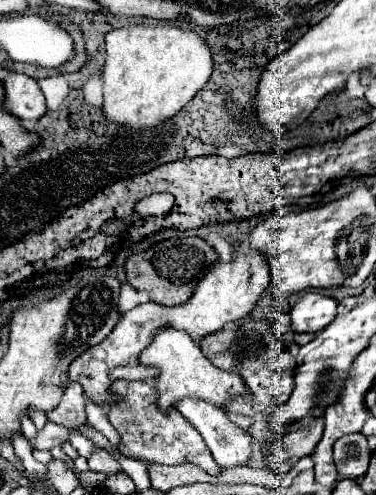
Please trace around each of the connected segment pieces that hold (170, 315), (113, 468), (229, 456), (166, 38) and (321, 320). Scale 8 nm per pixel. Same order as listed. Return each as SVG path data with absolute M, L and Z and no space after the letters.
M251 249L245 255L235 253L231 263L213 265L213 269L203 277L203 281L199 281L193 297L187 303L179 307L165 307L149 301L121 315L115 329L99 345L87 349L87 353L83 353L79 359L71 363L69 379L77 381L83 387L83 393L89 399L95 399L97 405L115 403L117 397L111 393L111 385L117 379L153 381L159 375L159 369L139 365L139 353L153 341L159 329L163 327L183 329L191 333L193 341L199 343L203 337L221 331L225 323L247 317L267 287L269 287L267 261L263 261L263 257L259 257L257 253L251 253Z
M97 449L95 455L89 457L89 467L91 467L91 471L103 471L107 475L117 475L123 471L121 465L103 449Z
M183 399L177 405L177 409L183 417L187 417L191 421L191 425L195 429L199 429L199 433L203 435L209 451L213 453L213 457L221 465L221 469L229 469L229 467L237 467L237 465L249 465L255 439L251 433L247 433L247 431L239 429L235 423L231 423L227 413L223 413L223 409L215 409L203 401L195 401L195 399Z
M129 25L113 29L105 37L107 61L103 67L103 115L115 125L125 125L133 131L159 127L163 121L175 117L195 93L209 81L213 71L213 59L207 43L189 29L175 25Z
M305 291L305 295L295 303L291 311L291 329L293 333L317 333L335 319L335 313L335 299L315 291Z

